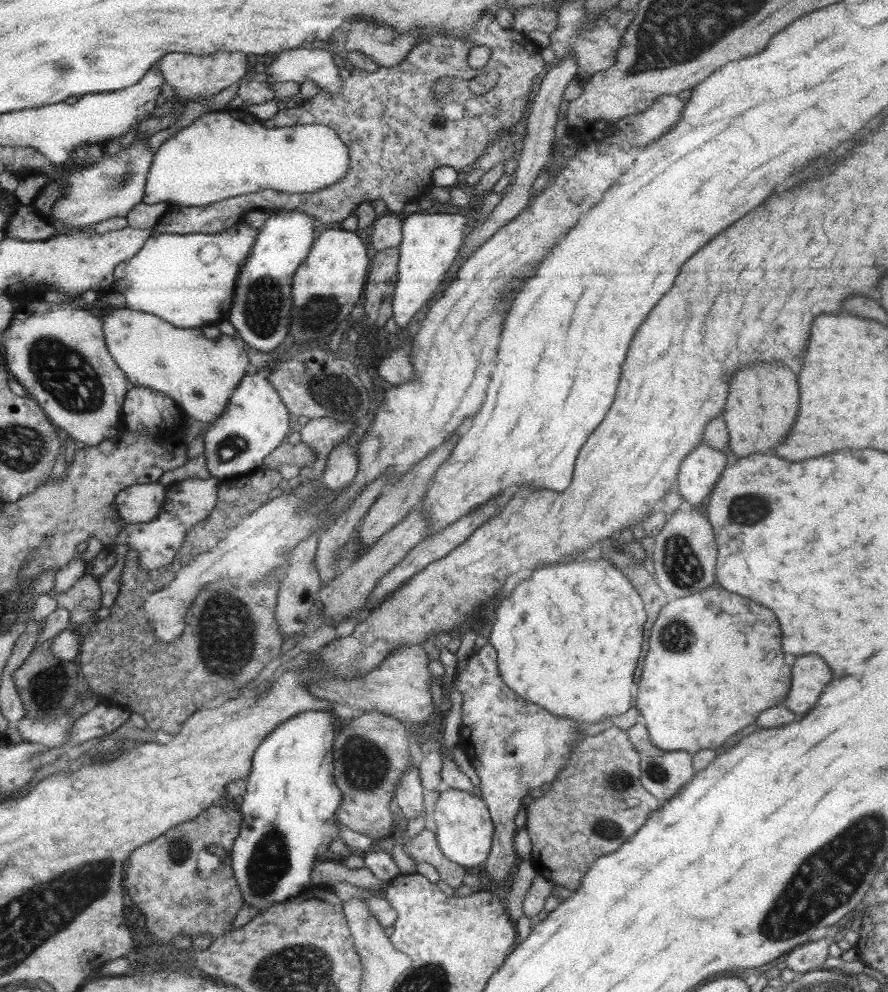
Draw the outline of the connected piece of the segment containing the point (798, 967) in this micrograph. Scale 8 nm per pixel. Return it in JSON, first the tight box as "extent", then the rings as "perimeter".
{"extent":[785,937,830,974],"perimeter":[[[830,937],[798,945],[788,952],[785,966],[794,970],[796,974],[812,971],[812,968],[813,970],[814,968],[826,968],[824,962],[830,955],[828,947],[830,947]]]}

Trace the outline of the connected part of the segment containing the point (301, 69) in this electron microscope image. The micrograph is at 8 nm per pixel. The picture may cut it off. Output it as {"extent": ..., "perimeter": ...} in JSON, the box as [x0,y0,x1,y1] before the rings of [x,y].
{"extent":[266,47,342,93],"perimeter":[[[332,47],[288,50],[278,54],[269,66],[266,76],[274,82],[293,80],[299,84],[312,80],[319,89],[338,93],[342,78],[338,74],[341,63],[339,51]]]}

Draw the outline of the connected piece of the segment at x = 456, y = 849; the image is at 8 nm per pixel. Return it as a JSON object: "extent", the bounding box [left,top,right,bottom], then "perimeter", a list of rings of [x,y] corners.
{"extent":[434,787,494,868],"perimeter":[[[444,787],[434,808],[436,840],[444,856],[464,868],[482,864],[490,854],[494,825],[491,814],[477,792]]]}

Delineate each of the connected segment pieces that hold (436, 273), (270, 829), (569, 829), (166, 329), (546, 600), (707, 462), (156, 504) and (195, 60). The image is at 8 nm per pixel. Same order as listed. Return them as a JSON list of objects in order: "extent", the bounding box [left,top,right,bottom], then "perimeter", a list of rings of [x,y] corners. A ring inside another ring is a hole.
[{"extent":[392,212,469,328],"perimeter":[[[418,212],[403,219],[392,301],[394,322],[399,328],[407,327],[416,312],[434,296],[436,288],[459,256],[460,247],[469,231],[466,224],[466,216],[452,213]]]},{"extent":[230,710,341,912],"perimeter":[[[334,710],[304,711],[276,726],[256,748],[246,793],[238,800],[242,826],[230,858],[244,907],[253,906],[262,912],[274,903],[300,895],[310,886],[312,866],[316,861],[329,857],[330,843],[340,837],[336,810],[341,802],[341,792],[333,776],[333,747],[340,722]]]},{"extent":[526,726,660,891],"perimeter":[[[607,726],[596,736],[583,736],[574,746],[568,765],[556,776],[554,782],[547,785],[544,795],[526,806],[528,832],[532,848],[531,861],[537,875],[551,880],[556,885],[575,891],[580,888],[582,878],[588,873],[588,866],[604,854],[610,854],[620,848],[636,830],[644,824],[650,812],[659,809],[660,802],[649,794],[640,782],[641,757],[630,743],[627,731],[617,726]],[[580,808],[586,808],[580,812]]]},{"extent":[102,307,248,424],"perimeter":[[[108,307],[102,314],[102,330],[108,352],[114,362],[125,372],[130,385],[140,385],[166,394],[172,399],[188,422],[210,424],[224,413],[230,395],[242,380],[248,367],[248,354],[244,342],[238,336],[222,336],[220,340],[208,340],[198,328],[174,328],[154,314],[148,314],[128,307],[120,309]]]},{"extent":[489,558,647,723],"perimeter":[[[600,558],[600,560],[584,560],[584,564],[554,564],[552,568],[546,570],[536,570],[530,580],[525,579],[520,582],[513,590],[512,594],[507,597],[500,597],[498,608],[496,608],[496,622],[492,626],[490,632],[489,643],[497,652],[498,671],[502,680],[514,693],[534,702],[540,704],[540,707],[548,710],[553,715],[561,717],[570,717],[578,723],[597,723],[606,718],[626,714],[632,706],[635,706],[635,698],[637,693],[637,683],[634,682],[634,670],[636,670],[636,662],[642,654],[642,626],[647,621],[647,614],[644,608],[642,597],[638,594],[630,579],[616,570],[612,566],[610,560]]]},{"extent":[677,442,728,509],"perimeter":[[[700,442],[680,463],[677,487],[684,505],[702,509],[724,471],[728,456]]]},{"extent":[116,483,166,524],"perimeter":[[[162,483],[134,484],[116,494],[116,510],[126,524],[152,522],[160,514],[166,498]]]},{"extent":[160,52,247,100],"perimeter":[[[216,52],[208,56],[192,54],[166,54],[160,60],[160,72],[165,82],[182,96],[196,100],[226,89],[247,74],[247,55],[244,52]]]}]

